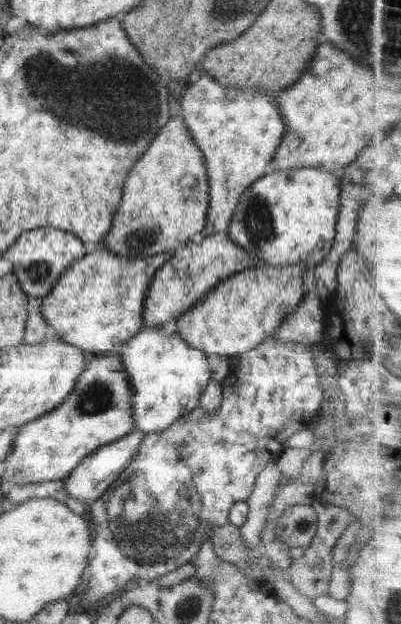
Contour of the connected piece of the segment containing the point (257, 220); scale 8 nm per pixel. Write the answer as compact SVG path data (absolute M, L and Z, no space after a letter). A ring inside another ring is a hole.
M300 168L274 170L264 175L241 194L227 235L253 257L254 266L298 264L306 269L319 267L334 245L343 195L340 174Z

